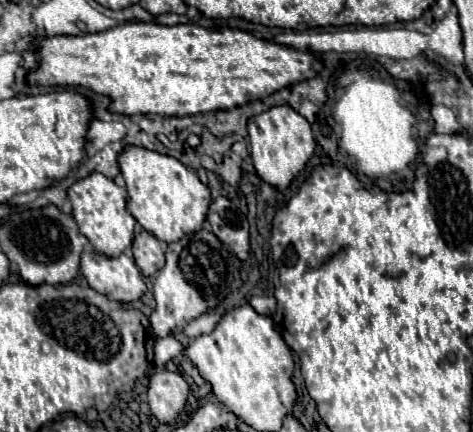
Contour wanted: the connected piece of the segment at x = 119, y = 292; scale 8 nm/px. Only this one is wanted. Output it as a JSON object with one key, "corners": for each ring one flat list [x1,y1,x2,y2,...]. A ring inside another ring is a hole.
{"corners":[[85,250,81,254,81,274,93,290,123,304,139,300,147,292,143,276,129,250,115,258]]}

